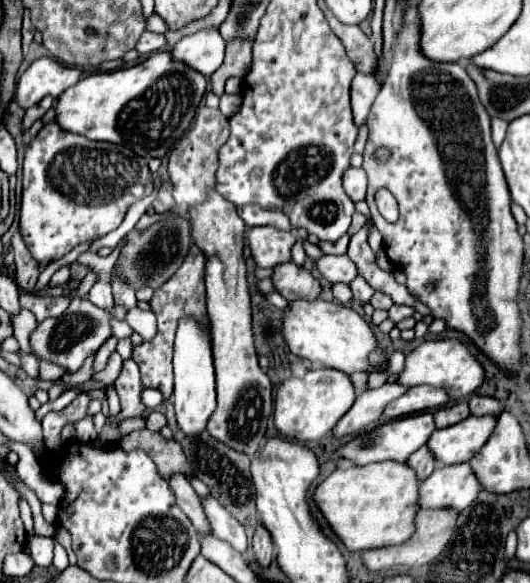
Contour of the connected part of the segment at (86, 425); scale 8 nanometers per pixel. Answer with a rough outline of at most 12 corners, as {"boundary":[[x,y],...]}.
{"boundary":[[93,415],[74,424],[76,440],[94,442]]}

